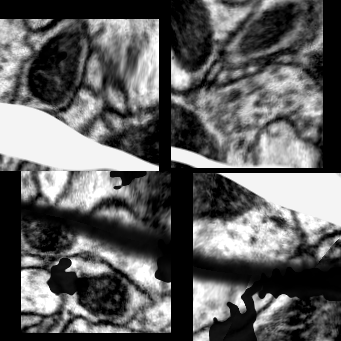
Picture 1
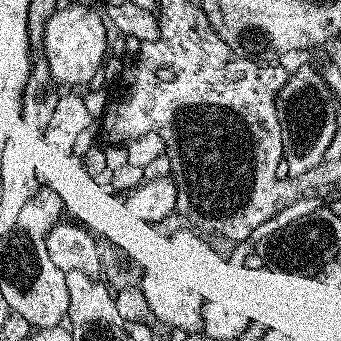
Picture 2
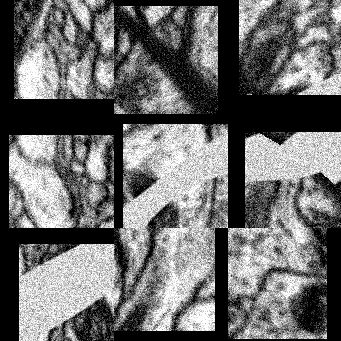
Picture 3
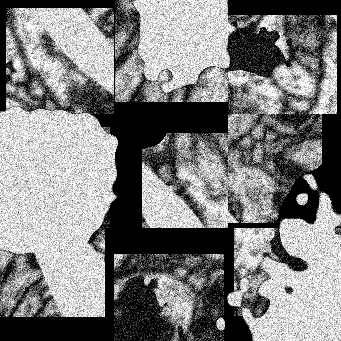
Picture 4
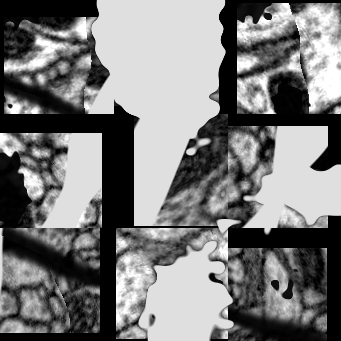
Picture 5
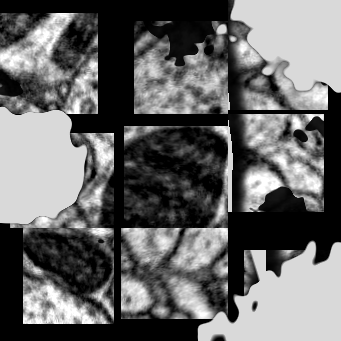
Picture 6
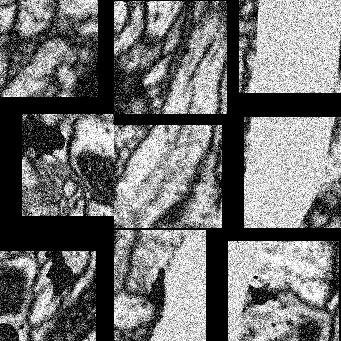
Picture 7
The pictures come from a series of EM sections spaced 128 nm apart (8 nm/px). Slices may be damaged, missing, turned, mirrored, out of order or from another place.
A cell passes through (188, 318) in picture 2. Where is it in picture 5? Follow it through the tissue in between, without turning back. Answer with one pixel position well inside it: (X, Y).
(127, 293)

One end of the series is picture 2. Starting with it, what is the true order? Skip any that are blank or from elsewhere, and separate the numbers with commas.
2, 6, 1, 5, 3, 7, 4

